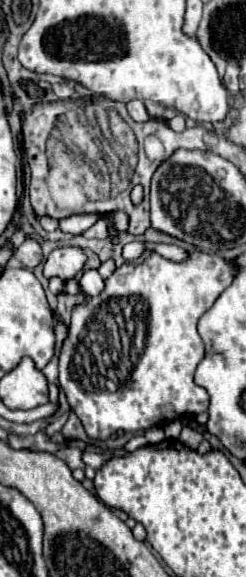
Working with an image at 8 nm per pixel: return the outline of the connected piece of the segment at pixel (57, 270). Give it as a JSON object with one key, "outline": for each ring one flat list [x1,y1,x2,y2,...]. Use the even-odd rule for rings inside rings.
{"outline":[[57,248,45,260,43,276,45,278,57,276,63,282,71,280,71,278,75,278,83,270,85,260,87,260,87,256,83,254,81,248]]}

